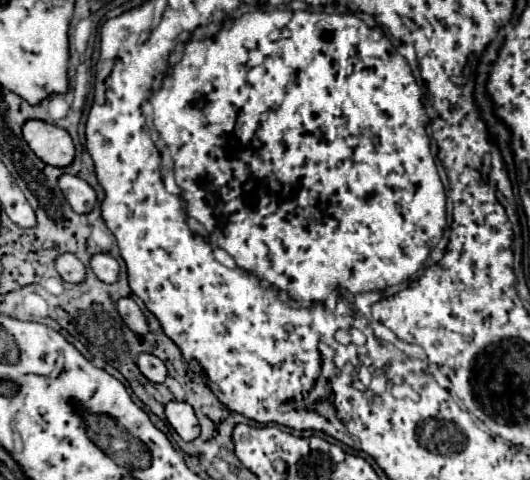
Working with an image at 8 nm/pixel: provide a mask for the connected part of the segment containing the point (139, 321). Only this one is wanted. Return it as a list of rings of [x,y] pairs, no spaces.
[[[120,299],[116,303],[116,309],[120,313],[120,317],[124,319],[124,323],[138,335],[144,335],[148,333],[148,323],[146,323],[146,317],[142,315],[140,307],[132,301],[132,299]]]

